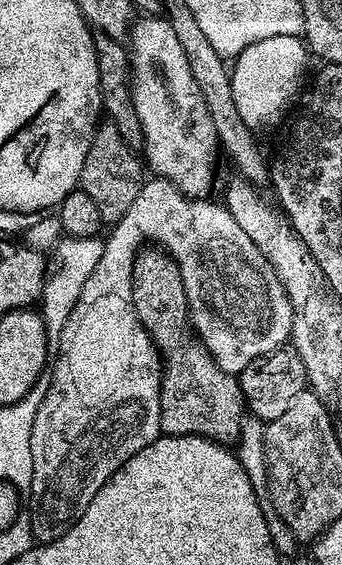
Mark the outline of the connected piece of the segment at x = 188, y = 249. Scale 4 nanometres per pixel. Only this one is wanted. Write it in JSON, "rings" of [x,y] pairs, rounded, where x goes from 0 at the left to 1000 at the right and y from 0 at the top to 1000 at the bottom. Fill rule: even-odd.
{"rings":[[[450,312],[444,317],[427,319],[424,326],[412,329],[406,345],[395,350],[395,359],[383,359],[380,370],[371,372],[371,381],[360,381],[360,388],[348,388],[342,396],[327,400],[316,411],[319,419],[304,421],[301,451],[289,451],[289,465],[278,473],[278,480],[266,480],[266,487],[243,501],[243,515],[178,588],[173,614],[152,634],[149,658],[140,662],[137,699],[126,706],[126,713],[102,735],[102,749],[91,756],[96,832],[91,834],[91,862],[79,867],[79,913],[99,959],[126,965],[173,954],[249,910],[266,883],[278,883],[278,876],[289,876],[301,855],[313,855],[313,848],[325,848],[325,841],[336,841],[336,834],[348,834],[348,827],[360,827],[360,819],[371,819],[371,812],[383,812],[383,805],[418,798],[418,791],[430,791],[456,773],[474,772],[471,655],[477,651],[477,632],[459,612],[447,609],[447,598],[406,572],[389,542],[389,460],[401,457],[401,450],[412,446],[427,430],[444,430],[450,435],[480,441],[523,473],[523,487],[535,494],[535,508],[547,515],[547,529],[553,531],[558,582],[576,588],[567,591],[596,607],[611,627],[629,635],[629,642],[652,657],[702,664],[722,650],[722,642],[734,642],[749,632],[766,632],[792,621],[825,616],[848,602],[857,588],[851,529],[839,529],[839,515],[827,508],[827,501],[810,492],[807,480],[769,451],[769,444],[757,444],[757,437],[746,437],[746,430],[734,430],[734,423],[722,423],[711,402],[699,402],[699,395],[687,395],[687,381],[675,381],[675,373],[658,368],[655,361],[635,358],[632,363],[623,352],[550,349],[544,342],[523,338],[512,322]]]}

